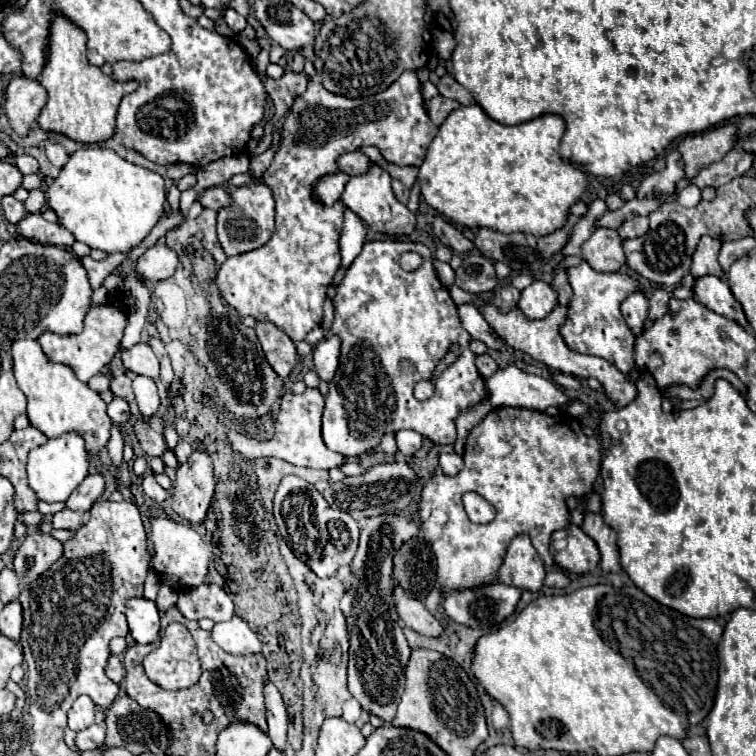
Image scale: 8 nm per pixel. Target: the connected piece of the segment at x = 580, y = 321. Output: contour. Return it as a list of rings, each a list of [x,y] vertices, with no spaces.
[[[581,262],[577,268],[567,268],[567,276],[573,288],[573,300],[569,304],[569,316],[561,326],[565,344],[575,352],[593,354],[611,362],[623,374],[629,372],[633,368],[635,336],[623,320],[619,306],[629,294],[637,292],[637,280],[619,272],[595,272],[587,262]]]

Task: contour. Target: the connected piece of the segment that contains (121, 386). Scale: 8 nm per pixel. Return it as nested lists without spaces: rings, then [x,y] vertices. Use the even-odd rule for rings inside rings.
[[[125,374],[121,376],[113,376],[111,378],[111,392],[115,396],[121,396],[129,402],[129,408],[131,408],[131,414],[137,416],[139,414],[139,408],[137,408],[137,400],[135,400],[135,394],[133,394],[133,388],[131,388],[131,378],[127,378]]]

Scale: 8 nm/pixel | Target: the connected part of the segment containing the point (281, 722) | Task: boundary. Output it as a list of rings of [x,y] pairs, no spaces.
[[[267,680],[263,686],[265,692],[265,708],[267,708],[267,724],[269,724],[269,738],[273,740],[273,746],[279,750],[285,750],[285,742],[287,742],[287,710],[285,704],[281,700],[281,694],[277,690],[277,686]]]

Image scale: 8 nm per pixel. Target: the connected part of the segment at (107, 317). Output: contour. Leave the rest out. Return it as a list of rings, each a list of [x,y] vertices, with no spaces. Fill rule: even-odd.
[[[107,302],[107,304],[93,306],[87,312],[83,332],[71,334],[71,336],[63,336],[63,334],[55,334],[55,332],[43,332],[39,336],[39,344],[45,348],[45,354],[53,362],[69,364],[81,382],[89,382],[89,378],[99,374],[101,368],[113,360],[117,346],[123,338],[123,330],[125,330],[127,322],[129,322],[127,312],[117,302]]]

